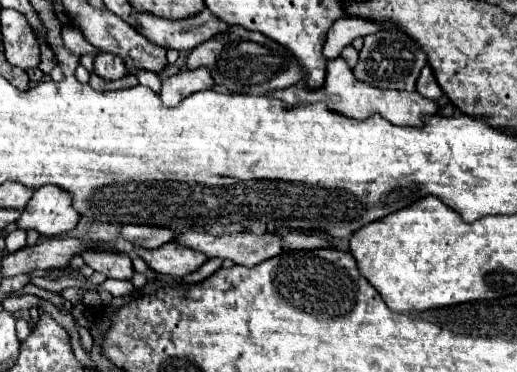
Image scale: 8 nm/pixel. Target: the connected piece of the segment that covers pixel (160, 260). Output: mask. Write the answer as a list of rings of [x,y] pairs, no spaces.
[[[164,244],[154,250],[144,250],[144,248],[134,248],[134,252],[158,274],[168,274],[172,278],[182,278],[190,272],[196,272],[208,256],[204,256],[198,250],[184,248],[180,244]]]

